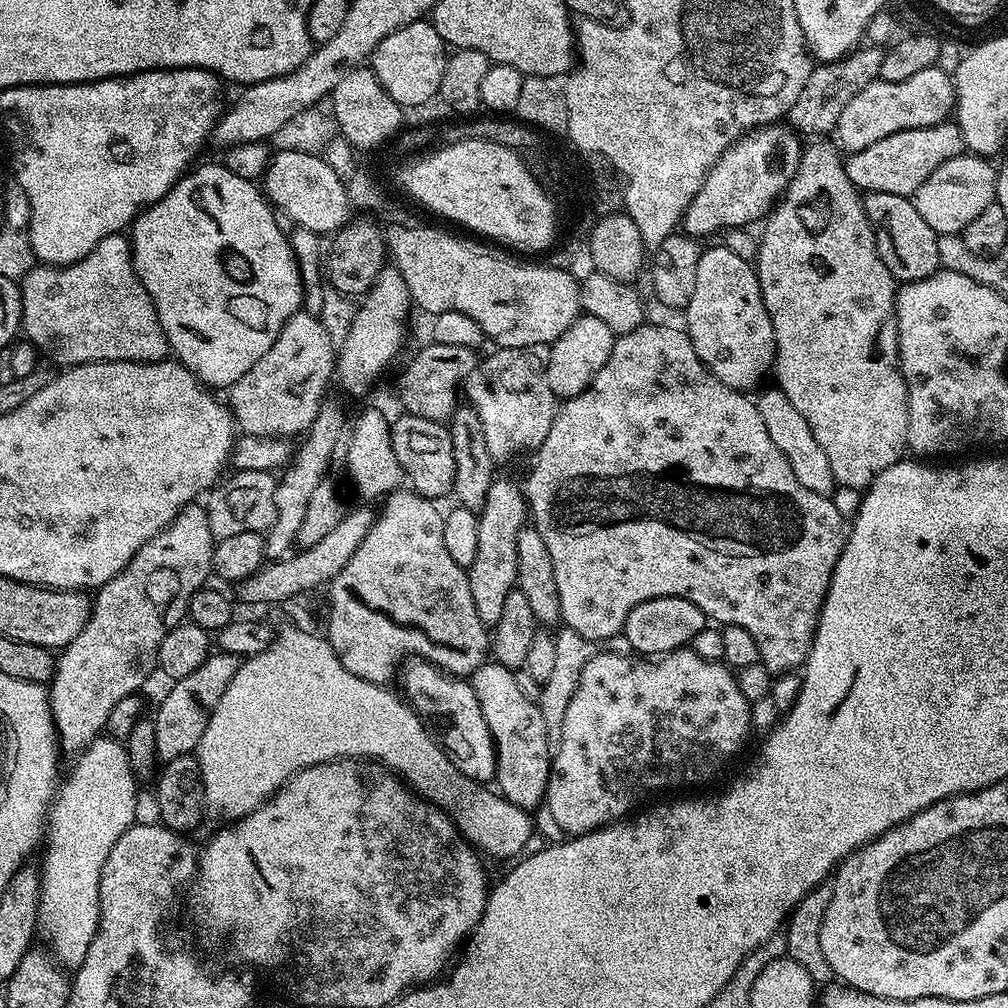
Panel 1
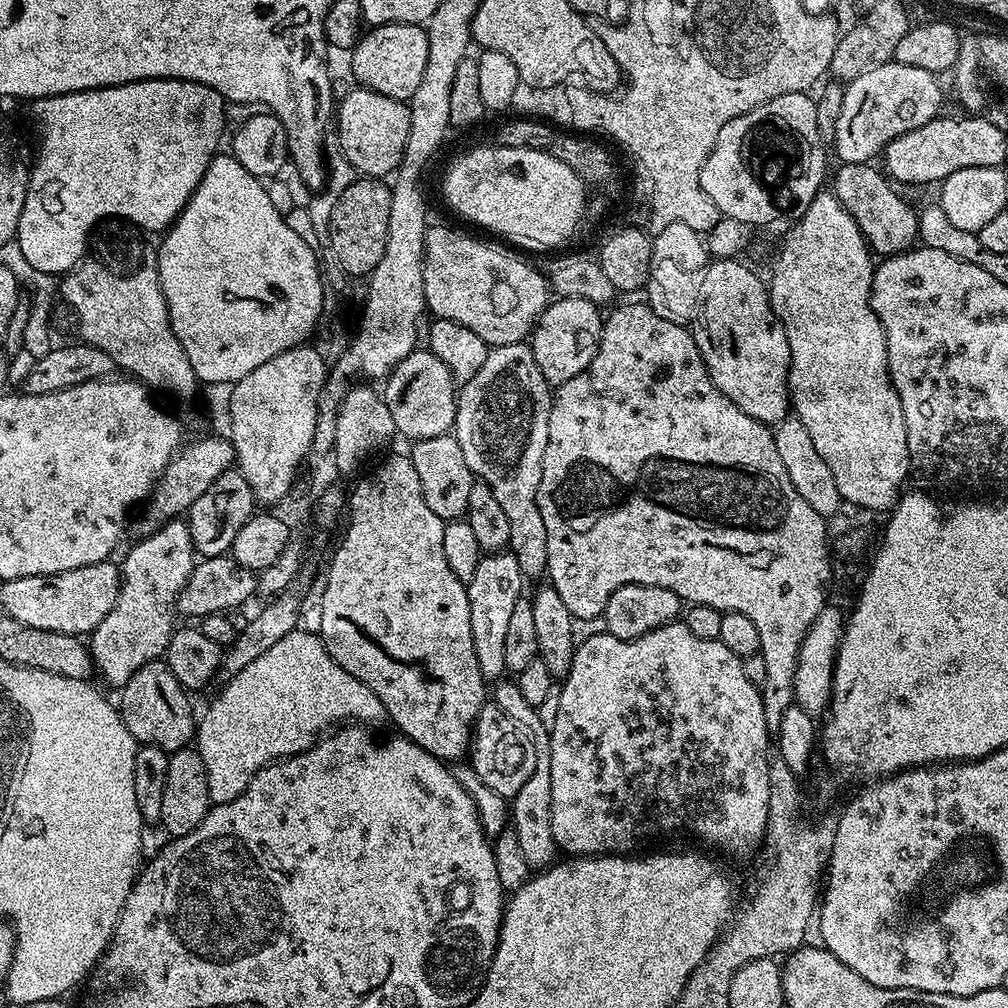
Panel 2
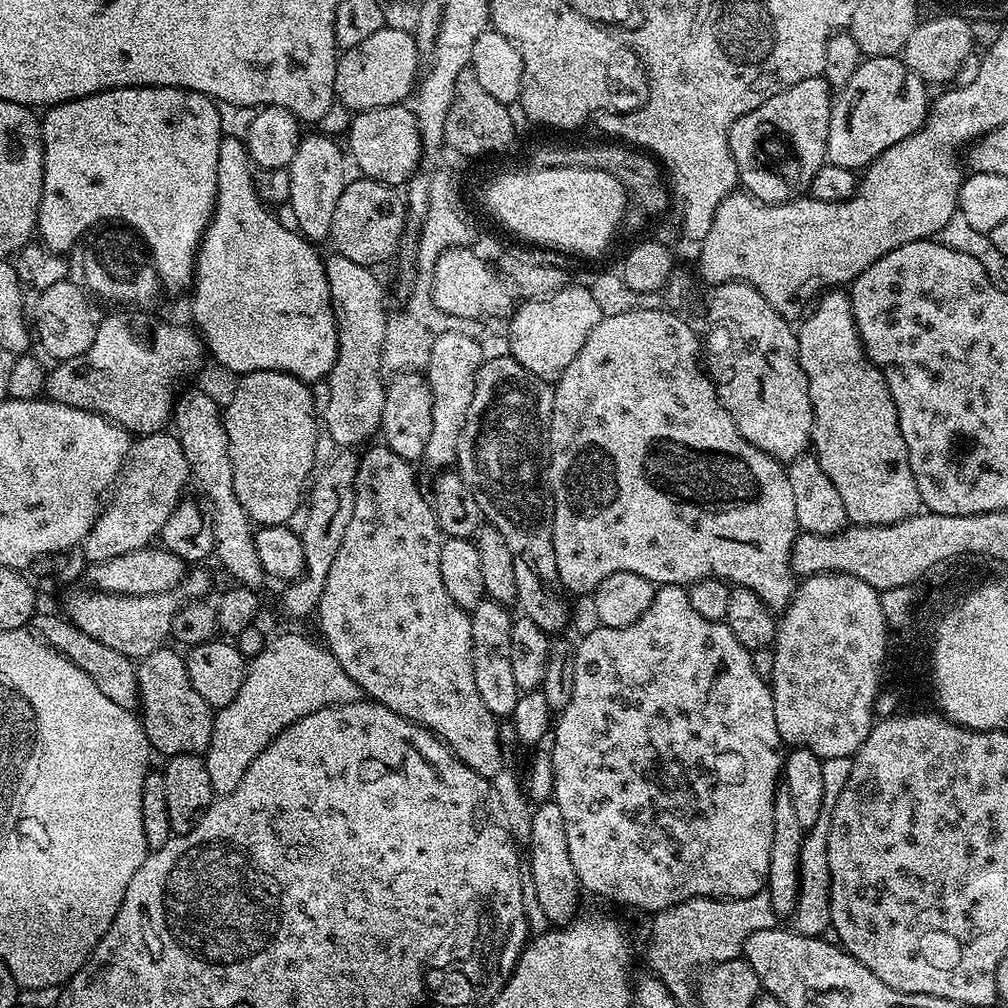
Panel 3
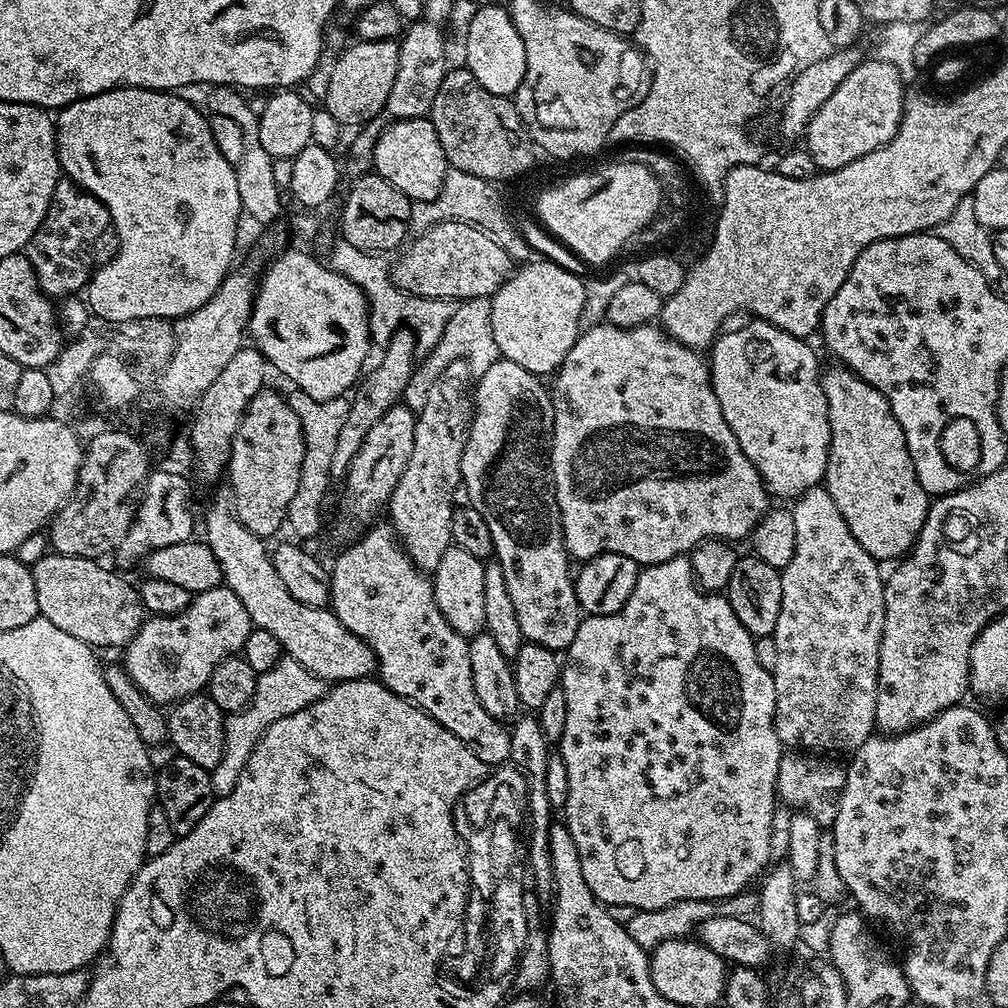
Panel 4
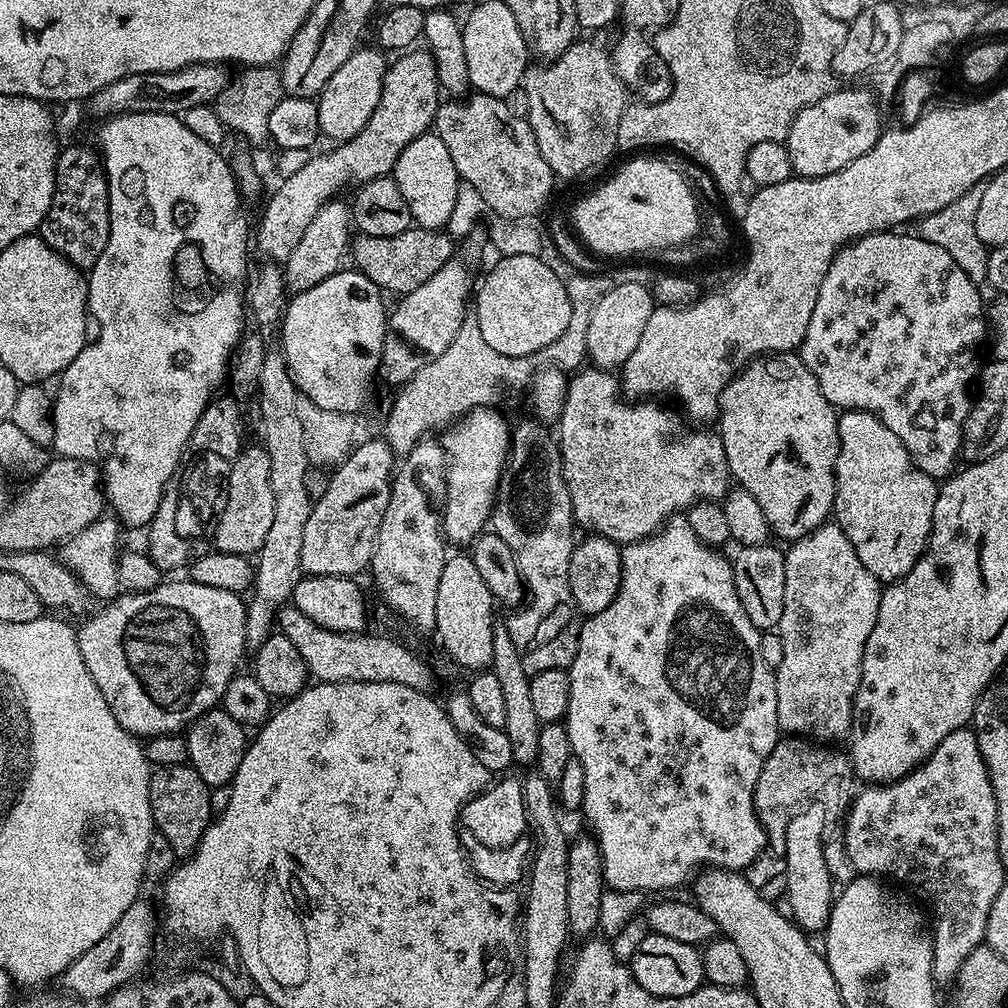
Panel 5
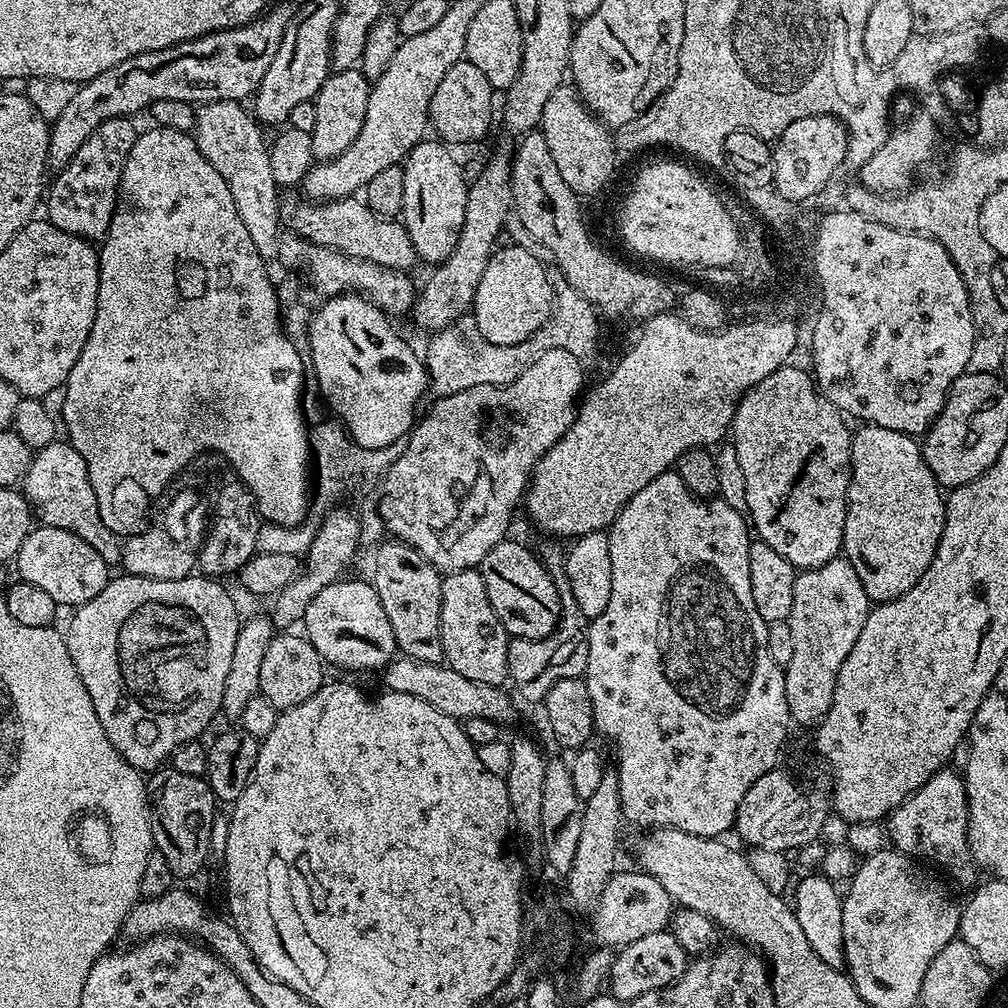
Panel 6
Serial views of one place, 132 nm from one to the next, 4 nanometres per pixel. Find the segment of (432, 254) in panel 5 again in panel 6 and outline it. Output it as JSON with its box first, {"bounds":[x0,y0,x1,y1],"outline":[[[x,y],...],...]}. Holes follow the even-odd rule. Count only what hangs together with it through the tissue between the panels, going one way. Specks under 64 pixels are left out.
{"bounds":[279,194,418,272],"outline":[[[284,194],[279,197],[279,202],[283,227],[294,230],[295,235],[305,240],[399,272],[408,272],[418,264],[414,242],[410,242],[410,234],[404,229],[403,223],[396,218],[374,214],[374,210],[370,210],[370,206],[359,195],[317,202],[300,194]]]}

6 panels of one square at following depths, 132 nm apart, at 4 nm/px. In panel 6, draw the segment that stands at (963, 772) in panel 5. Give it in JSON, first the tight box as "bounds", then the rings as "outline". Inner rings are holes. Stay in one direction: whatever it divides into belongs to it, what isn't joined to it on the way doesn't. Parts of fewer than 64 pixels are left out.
{"bounds":[886,768,978,880],"outline":[[[941,768],[886,817],[886,836],[895,851],[937,864],[941,873],[949,872],[956,880],[968,880],[978,872],[968,845],[968,795],[963,775],[950,769]]]}

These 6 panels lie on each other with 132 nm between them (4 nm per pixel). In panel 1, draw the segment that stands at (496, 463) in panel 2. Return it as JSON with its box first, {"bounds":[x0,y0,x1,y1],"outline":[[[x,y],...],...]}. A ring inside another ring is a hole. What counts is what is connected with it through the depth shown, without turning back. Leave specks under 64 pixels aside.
{"bounds":[462,344,558,461],"outline":[[[535,344],[534,346],[526,346],[525,348],[502,348],[497,347],[496,352],[492,352],[488,357],[481,359],[477,363],[476,369],[468,376],[467,380],[462,385],[462,392],[468,395],[467,403],[478,414],[478,422],[482,422],[482,434],[486,437],[486,444],[490,446],[490,454],[493,461],[512,460],[515,456],[520,456],[523,452],[531,453],[539,448],[541,442],[546,438],[546,434],[550,434],[550,422],[554,422],[556,410],[558,407],[558,397],[550,390],[550,382],[548,381],[548,359],[552,353],[551,347],[547,344]]]}

